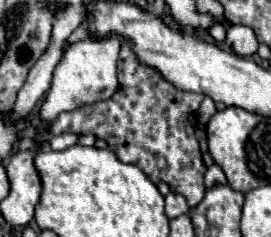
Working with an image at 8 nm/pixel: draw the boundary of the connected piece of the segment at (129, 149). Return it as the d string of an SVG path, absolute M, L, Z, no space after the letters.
M126 40L122 42L122 48L120 48L118 82L120 82L118 90L108 100L100 100L100 102L94 102L94 104L84 104L84 106L76 108L76 110L62 112L50 124L50 134L54 134L54 136L58 136L62 132L94 134L96 138L106 140L108 148L122 162L138 166L154 184L166 182L172 192L182 194L186 198L188 206L194 208L196 204L200 204L200 200L204 198L204 192L206 192L206 186L204 186L206 166L204 166L202 156L200 156L200 146L198 146L198 140L194 136L194 118L190 114L194 112L194 108L200 106L200 102L202 102L204 96L174 88L174 84L170 84L168 80L164 80L164 76L156 68L150 68L150 66L142 64L136 58L136 54L132 52L132 44L126 42Z

